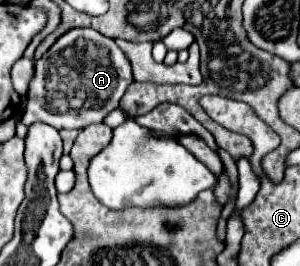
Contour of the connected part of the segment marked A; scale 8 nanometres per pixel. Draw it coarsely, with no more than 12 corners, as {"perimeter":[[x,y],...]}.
{"perimeter":[[73,28],[35,60],[23,124],[99,124],[133,82],[115,40]]}

